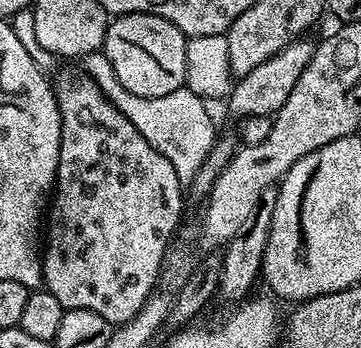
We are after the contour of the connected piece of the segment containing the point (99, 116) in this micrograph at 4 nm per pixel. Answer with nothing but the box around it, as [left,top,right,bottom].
[40,71,184,327]

